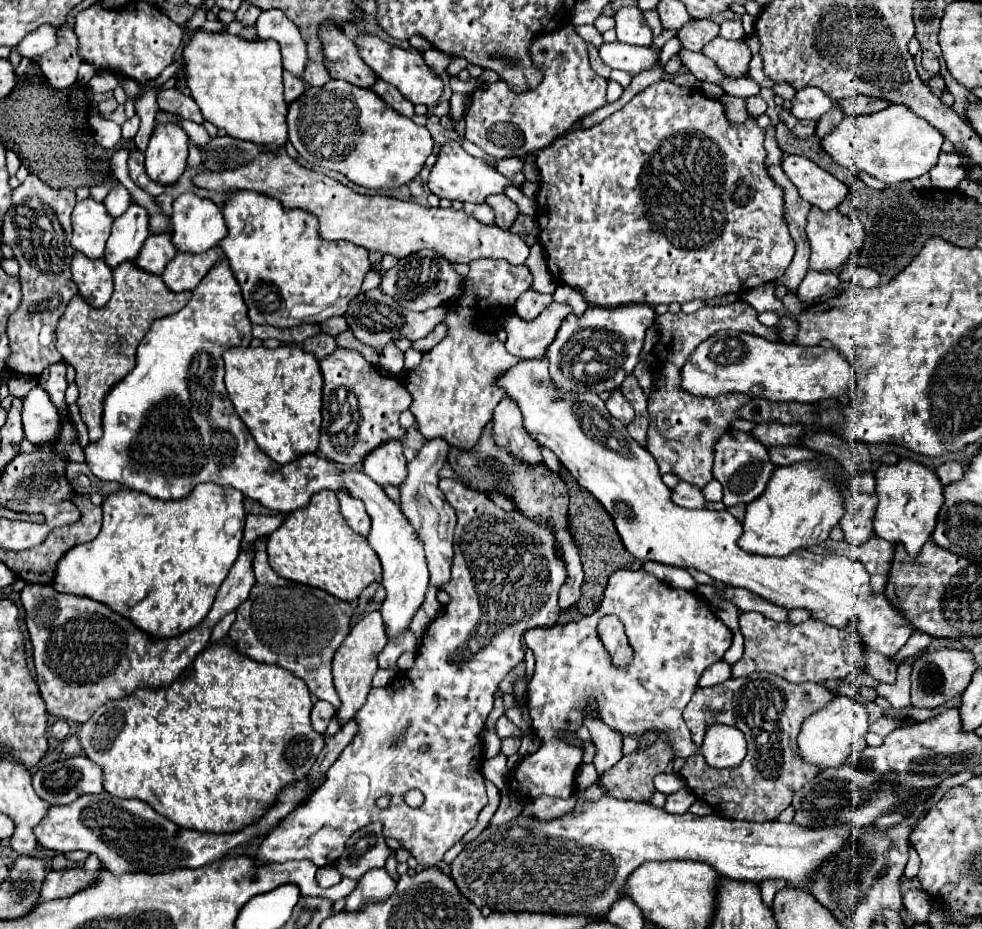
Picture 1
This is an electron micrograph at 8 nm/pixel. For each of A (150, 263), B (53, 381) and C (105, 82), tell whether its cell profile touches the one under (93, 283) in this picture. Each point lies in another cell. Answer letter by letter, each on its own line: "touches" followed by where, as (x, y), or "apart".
A: apart
B: apart
C: apart

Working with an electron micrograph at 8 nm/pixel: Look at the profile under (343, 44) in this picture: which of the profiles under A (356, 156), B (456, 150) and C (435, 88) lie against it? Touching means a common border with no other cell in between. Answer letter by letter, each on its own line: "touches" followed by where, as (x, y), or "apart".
A: touches (352, 83)
B: apart
C: touches (365, 61)

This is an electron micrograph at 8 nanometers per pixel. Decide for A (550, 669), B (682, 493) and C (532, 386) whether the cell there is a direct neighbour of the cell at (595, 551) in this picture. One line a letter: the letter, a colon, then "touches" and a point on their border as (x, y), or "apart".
A: touches (607, 584)
B: apart
C: touches (605, 511)

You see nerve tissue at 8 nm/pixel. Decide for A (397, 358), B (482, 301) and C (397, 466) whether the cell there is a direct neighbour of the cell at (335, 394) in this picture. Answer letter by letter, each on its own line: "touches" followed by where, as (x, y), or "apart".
A: touches (384, 373)
B: touches (409, 393)
C: touches (379, 446)

